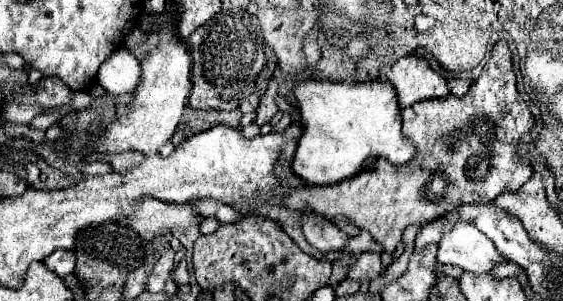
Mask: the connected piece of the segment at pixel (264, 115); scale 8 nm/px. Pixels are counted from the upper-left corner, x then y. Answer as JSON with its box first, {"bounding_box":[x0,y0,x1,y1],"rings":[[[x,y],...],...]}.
{"bounding_box":[255,78,279,126],"rings":[[[271,78],[269,88],[267,88],[267,92],[263,94],[261,104],[259,104],[259,108],[257,108],[257,118],[255,118],[255,122],[257,122],[259,126],[267,124],[267,122],[269,122],[269,120],[275,116],[275,112],[279,110],[279,108],[277,108],[277,104],[275,104],[277,90],[279,90],[279,84],[275,82],[275,78]]]}

